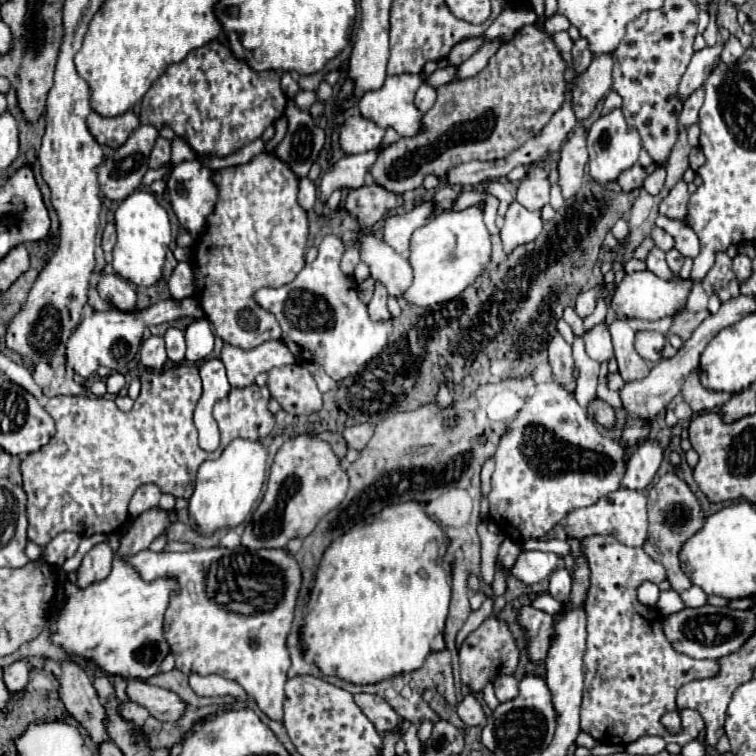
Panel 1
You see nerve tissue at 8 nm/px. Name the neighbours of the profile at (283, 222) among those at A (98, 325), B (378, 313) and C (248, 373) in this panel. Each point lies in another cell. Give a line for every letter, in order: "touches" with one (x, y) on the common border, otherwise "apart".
A: touches (199, 305)
B: apart
C: touches (254, 346)

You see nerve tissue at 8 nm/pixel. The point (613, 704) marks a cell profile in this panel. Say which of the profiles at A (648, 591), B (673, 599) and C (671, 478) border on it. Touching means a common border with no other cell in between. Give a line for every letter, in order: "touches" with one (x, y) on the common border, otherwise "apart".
A: touches (639, 598)
B: touches (659, 611)
C: touches (656, 559)

